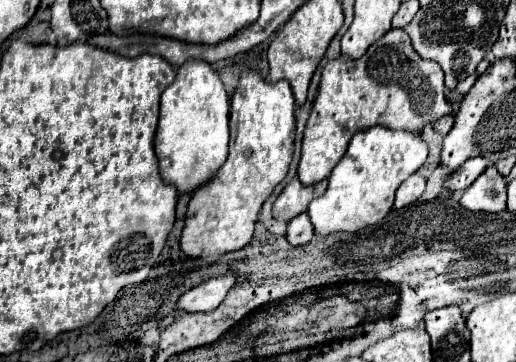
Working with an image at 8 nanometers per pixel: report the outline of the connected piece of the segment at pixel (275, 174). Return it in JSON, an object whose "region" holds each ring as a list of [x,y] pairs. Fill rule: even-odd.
{"region":[[[244,70],[236,94],[230,104],[230,156],[226,164],[220,168],[218,176],[192,194],[188,204],[184,230],[180,238],[180,248],[188,258],[202,258],[208,264],[216,262],[220,256],[228,252],[236,252],[244,248],[252,234],[254,224],[258,222],[258,212],[262,204],[270,198],[274,188],[286,178],[288,166],[294,156],[294,140],[296,140],[296,120],[294,120],[294,96],[288,82],[264,82],[260,74]]]}

